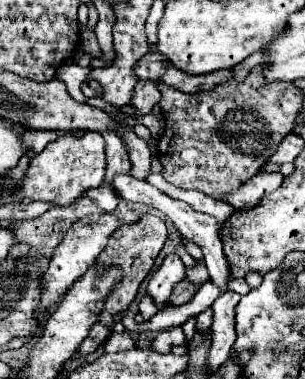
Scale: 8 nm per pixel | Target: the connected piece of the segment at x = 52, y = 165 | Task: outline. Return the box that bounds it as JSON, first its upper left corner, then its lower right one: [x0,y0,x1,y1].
[17,131,105,205]

